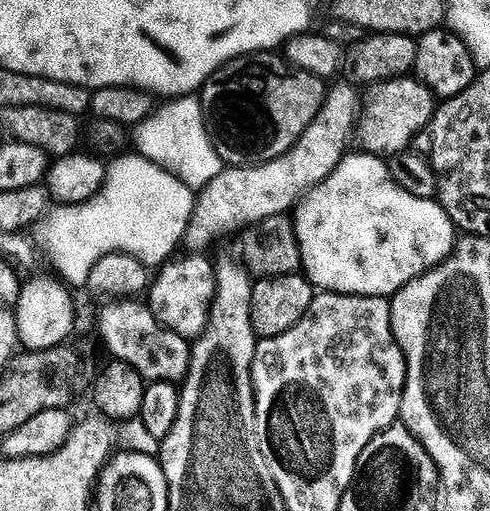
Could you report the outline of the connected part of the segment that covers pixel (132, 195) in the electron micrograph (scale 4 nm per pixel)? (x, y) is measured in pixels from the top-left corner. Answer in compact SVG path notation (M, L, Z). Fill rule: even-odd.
M119 156L110 163L106 182L99 194L79 205L64 205L51 226L51 256L68 287L86 287L92 268L110 254L131 254L148 268L159 268L174 255L193 225L196 195L168 169L147 158Z

